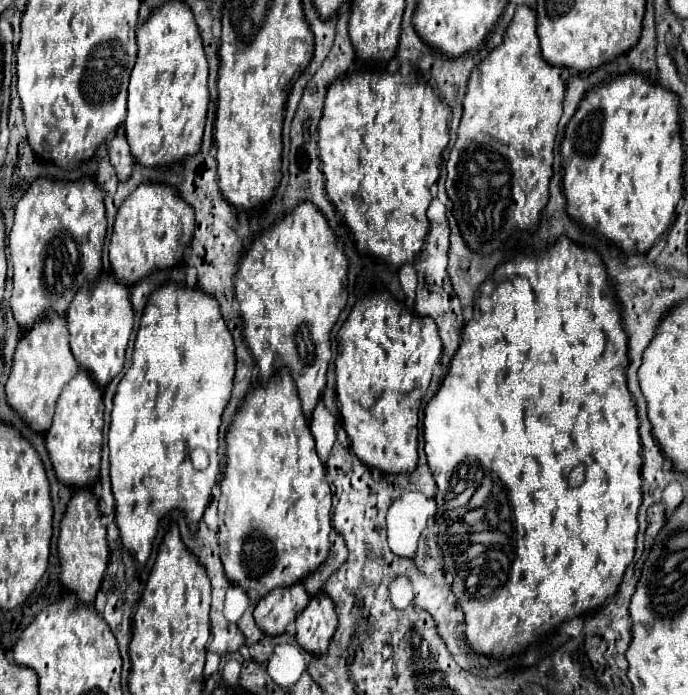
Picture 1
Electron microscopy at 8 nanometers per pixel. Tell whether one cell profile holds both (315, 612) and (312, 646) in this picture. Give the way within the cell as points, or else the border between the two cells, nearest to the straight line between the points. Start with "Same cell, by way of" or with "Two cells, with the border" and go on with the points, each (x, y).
Same cell, by way of (305, 615), (304, 637)

